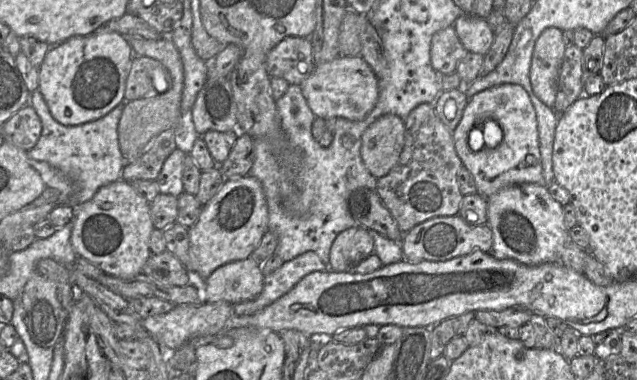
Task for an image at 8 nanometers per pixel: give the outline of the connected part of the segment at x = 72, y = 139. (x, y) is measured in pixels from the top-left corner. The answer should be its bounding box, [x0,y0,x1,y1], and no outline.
[28,89,128,209]

